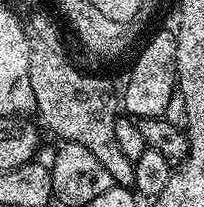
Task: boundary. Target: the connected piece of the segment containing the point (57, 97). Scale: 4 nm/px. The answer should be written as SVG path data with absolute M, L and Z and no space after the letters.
M30 16L26 19L26 30L30 45L30 89L36 102L35 114L40 114L39 122L45 128L48 126L57 135L57 140L90 149L90 153L94 153L94 157L98 157L98 161L102 161L102 166L110 172L115 186L132 187L134 163L126 157L126 153L122 153L114 134L114 121L118 118L117 88L115 91L111 81L100 75L79 71L68 60L60 31L46 16Z

